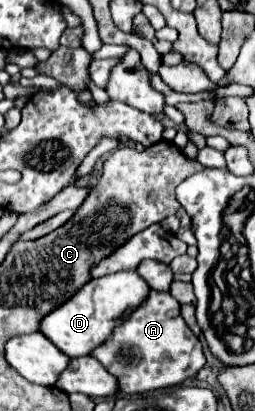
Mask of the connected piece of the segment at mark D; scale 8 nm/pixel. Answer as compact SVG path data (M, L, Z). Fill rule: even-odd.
M136 270L116 272L116 274L102 276L102 278L92 278L68 302L54 308L50 314L46 314L46 318L40 320L40 332L50 342L54 342L54 346L60 352L64 352L64 354L72 352L72 354L68 354L70 358L88 356L94 346L102 344L112 334L114 326L118 322L122 322L122 318L130 310L136 310L146 300L148 292L150 292L150 286L146 286L146 282L138 276Z

